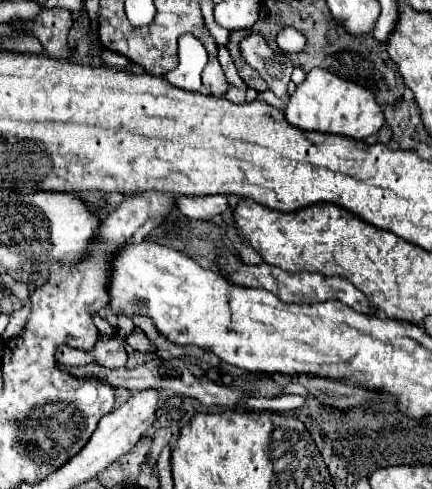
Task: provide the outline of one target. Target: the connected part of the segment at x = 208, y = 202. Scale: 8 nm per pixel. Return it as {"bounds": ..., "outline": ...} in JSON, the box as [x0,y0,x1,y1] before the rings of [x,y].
{"bounds":[176,195,228,219],"outline":[[[206,195],[206,197],[178,197],[176,209],[192,219],[210,219],[222,215],[228,209],[226,195]]]}

